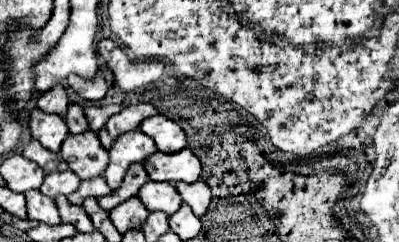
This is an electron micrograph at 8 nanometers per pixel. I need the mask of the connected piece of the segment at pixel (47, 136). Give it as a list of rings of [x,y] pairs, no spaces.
[[[34,108],[30,114],[30,132],[44,148],[58,152],[64,138],[68,136],[68,126],[62,116],[46,114],[40,108]]]

